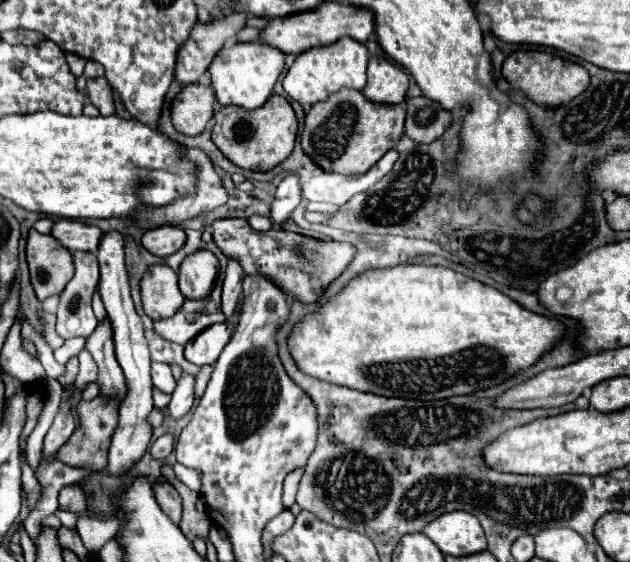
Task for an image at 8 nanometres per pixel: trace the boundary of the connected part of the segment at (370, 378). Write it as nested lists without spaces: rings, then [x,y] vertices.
[[[410,263],[410,265],[396,265],[392,269],[370,269],[368,273],[362,273],[354,279],[350,279],[340,293],[332,295],[324,305],[320,305],[314,313],[308,313],[300,323],[294,325],[294,329],[288,335],[288,351],[292,359],[296,361],[298,369],[310,377],[316,377],[320,381],[328,381],[334,385],[350,387],[356,391],[364,393],[376,393],[382,397],[404,397],[404,399],[420,399],[420,401],[436,401],[436,399],[446,399],[452,395],[468,395],[476,393],[480,389],[488,389],[492,385],[498,385],[506,379],[510,379],[516,371],[526,369],[534,365],[542,353],[550,351],[562,337],[564,325],[558,323],[556,319],[548,319],[544,315],[536,315],[520,307],[516,301],[506,297],[494,287],[488,287],[472,277],[466,277],[462,273],[456,273],[446,267],[432,267],[432,265],[422,265],[422,263]]]

